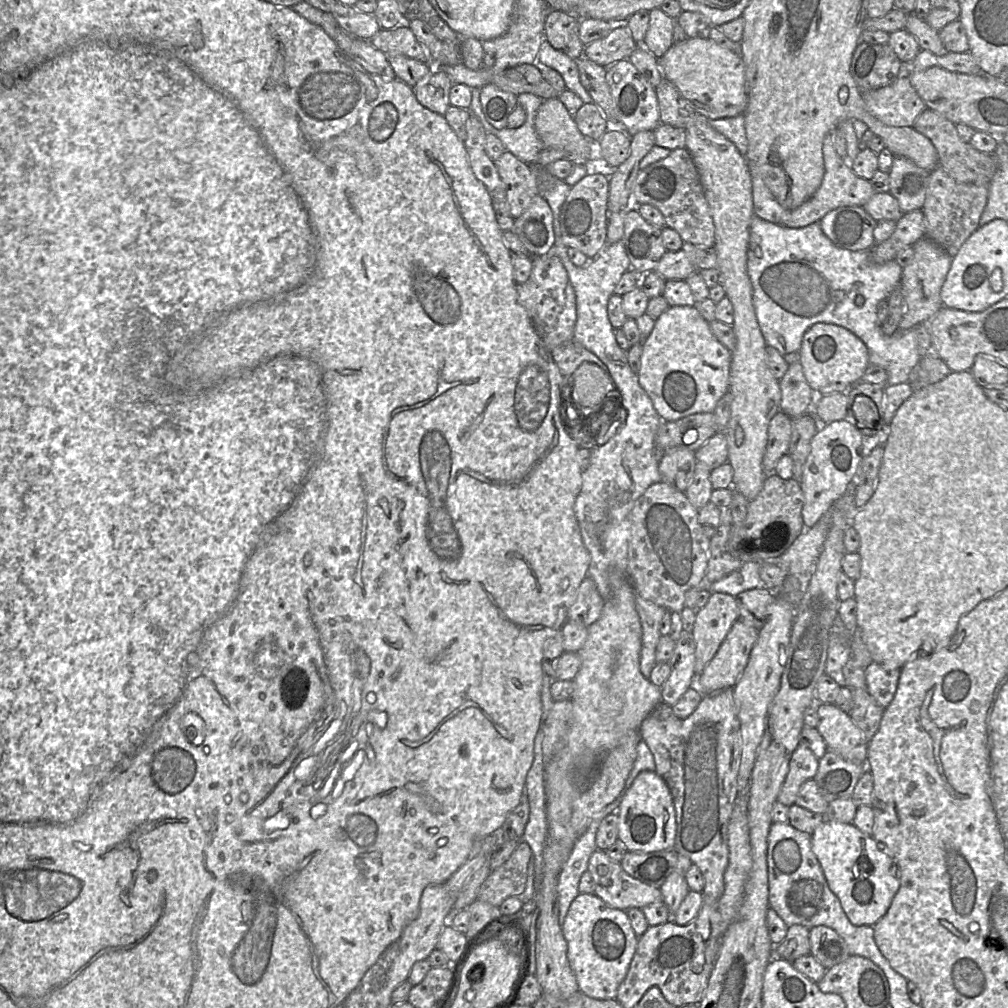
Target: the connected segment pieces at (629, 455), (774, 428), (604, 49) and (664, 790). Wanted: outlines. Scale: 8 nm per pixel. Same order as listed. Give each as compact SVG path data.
M556 179L556 185L550 192L539 193L546 199L553 213L555 243L550 252L554 253L562 261L575 292L577 319L574 340L594 353L605 364L616 386L613 392L619 399L618 403L626 410L625 421L615 436L604 445L596 445L593 449L589 449L591 452L590 464L582 472L582 487L574 503L574 512L582 540L590 554L590 564L586 577L590 577L595 582L601 597L605 601L611 593L609 581L611 571L616 570L623 573L627 571L628 546L631 537L631 511L635 502L649 486L661 482L659 473L661 452L655 445L655 436L663 420L658 415L645 390L640 386L638 375L630 368L627 351L619 347L615 339L614 328L607 314L608 300L614 294L615 286L622 275L631 269L623 239L615 243L606 243L597 256L591 258L586 266L575 266L568 256L569 247L562 241L559 222L562 205L570 190L571 186L564 180Z
M782 410L778 411L768 425L768 442L763 457L763 469L767 475L774 473L778 461L788 454L792 434L792 420Z
M612 24L608 35L584 47L583 55L607 68L619 60L628 59L637 46L626 24Z
M645 770L636 776L631 787L622 799L617 812L619 816L618 839L625 844L627 851L649 853L674 848L676 816L673 798L667 783L655 771Z

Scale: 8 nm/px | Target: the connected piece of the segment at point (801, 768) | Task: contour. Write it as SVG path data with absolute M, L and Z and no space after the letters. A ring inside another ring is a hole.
M798 745L794 750L789 770L777 797L777 802L791 807L795 804L802 784L813 779L817 773L819 759L805 745Z

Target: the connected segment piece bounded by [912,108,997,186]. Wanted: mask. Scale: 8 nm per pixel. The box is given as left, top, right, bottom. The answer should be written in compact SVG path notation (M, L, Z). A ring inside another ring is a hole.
M926 108L917 117L912 127L930 139L937 150L938 167L944 169L952 178L961 183L990 186L997 170L995 154L981 152L970 142L963 141L956 129L956 124L936 111Z

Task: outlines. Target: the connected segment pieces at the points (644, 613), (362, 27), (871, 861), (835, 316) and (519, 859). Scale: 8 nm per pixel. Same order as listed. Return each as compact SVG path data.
M637 595L635 607L642 627L640 671L645 678L650 680L651 671L657 663L655 653L658 641L661 637L659 625L663 616L668 611Z
M341 2L334 4L331 14L338 25L355 38L370 40L381 29L374 14L363 13Z
M825 820L811 835L811 847L830 890L839 899L847 918L853 925L875 925L889 909L900 886L898 864L877 843L872 835L864 834L853 823Z
M754 214L750 224L747 251L747 272L753 289L753 305L767 346L774 347L782 355L800 350L804 333L816 323L842 326L858 336L869 351L870 366L879 366L888 374L888 385L909 383L911 374L925 353L932 352L931 335L926 324L906 331L897 330L892 335L882 332L877 320L881 301L898 287L903 268L891 260L876 263L870 249L852 251L840 248L823 233L819 222L801 228L790 228L768 222Z
M519 842L508 860L487 876L479 889L478 900L499 907L506 898L521 896L526 887L532 853L528 843Z

